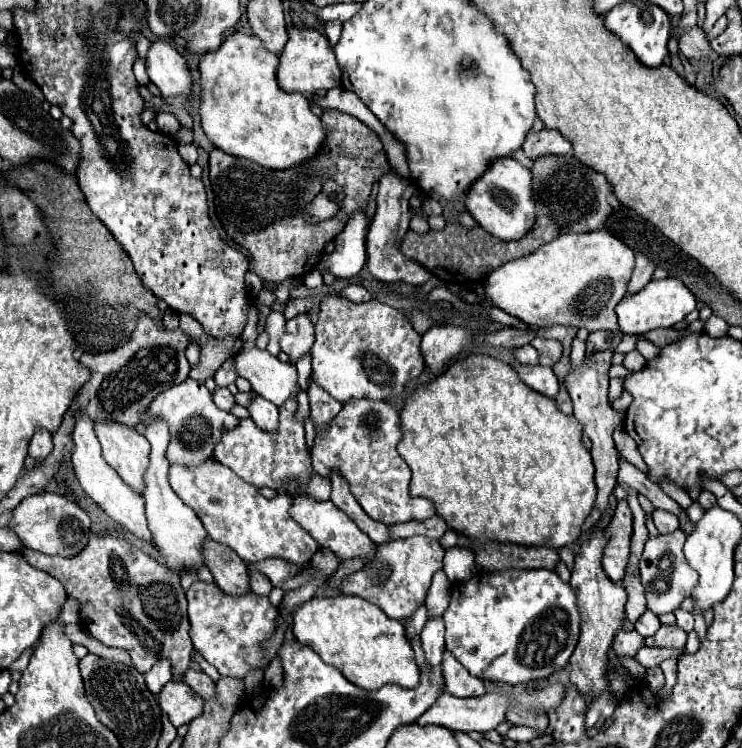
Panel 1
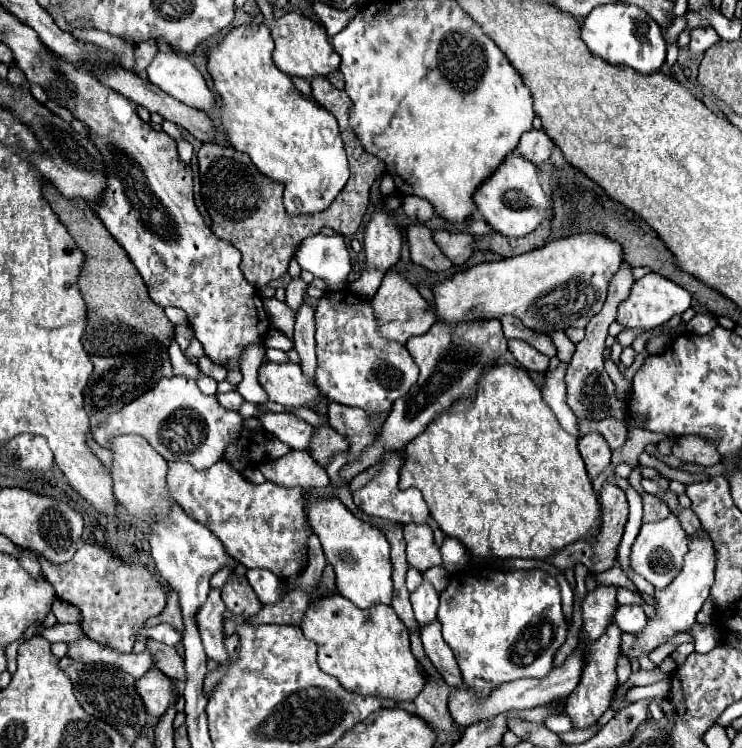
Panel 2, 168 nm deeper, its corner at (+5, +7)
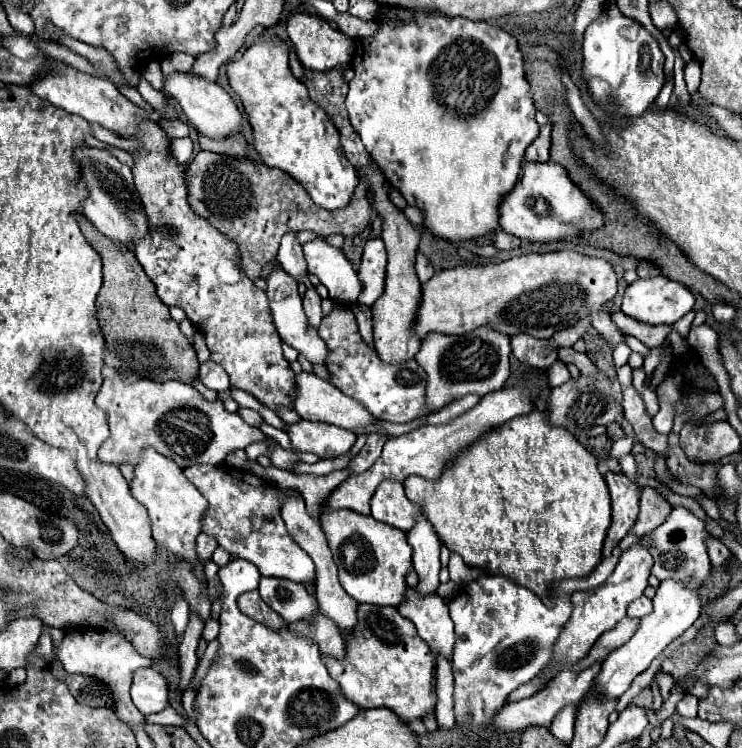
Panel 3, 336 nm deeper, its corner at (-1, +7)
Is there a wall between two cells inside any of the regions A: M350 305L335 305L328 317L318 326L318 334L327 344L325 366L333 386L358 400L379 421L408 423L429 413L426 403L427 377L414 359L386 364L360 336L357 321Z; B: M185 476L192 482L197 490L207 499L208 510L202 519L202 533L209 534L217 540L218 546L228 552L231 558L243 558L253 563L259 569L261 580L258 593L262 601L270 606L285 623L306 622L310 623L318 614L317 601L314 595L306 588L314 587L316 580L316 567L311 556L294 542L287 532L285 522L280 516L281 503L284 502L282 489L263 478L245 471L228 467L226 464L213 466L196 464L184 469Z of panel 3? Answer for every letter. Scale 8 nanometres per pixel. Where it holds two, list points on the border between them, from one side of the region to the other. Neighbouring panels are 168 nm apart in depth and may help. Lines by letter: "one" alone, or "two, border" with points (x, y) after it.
A: one
B: two, border (262, 577), (283, 577), (306, 587)

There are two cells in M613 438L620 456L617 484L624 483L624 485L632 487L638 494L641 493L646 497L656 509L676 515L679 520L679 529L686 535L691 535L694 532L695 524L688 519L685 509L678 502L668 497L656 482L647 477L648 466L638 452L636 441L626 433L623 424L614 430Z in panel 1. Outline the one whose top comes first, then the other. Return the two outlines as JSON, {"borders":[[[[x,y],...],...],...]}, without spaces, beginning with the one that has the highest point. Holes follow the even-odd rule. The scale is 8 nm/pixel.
{"borders":[[[[623,424],[619,425],[617,429],[614,430],[613,438],[619,456],[626,459],[631,465],[635,465],[637,469],[642,470],[644,474],[647,474],[649,472],[648,466],[644,458],[641,457],[640,452],[638,452],[636,441],[626,433]]],[[[621,456],[619,473],[617,475],[617,484],[619,485],[619,483],[632,487],[638,494],[641,493],[656,509],[668,511],[676,515],[677,520],[679,520],[679,529],[684,531],[686,535],[691,535],[694,532],[695,524],[688,519],[685,509],[674,499],[668,497],[656,482],[647,477],[647,474],[637,469],[635,465],[628,463]]]]}

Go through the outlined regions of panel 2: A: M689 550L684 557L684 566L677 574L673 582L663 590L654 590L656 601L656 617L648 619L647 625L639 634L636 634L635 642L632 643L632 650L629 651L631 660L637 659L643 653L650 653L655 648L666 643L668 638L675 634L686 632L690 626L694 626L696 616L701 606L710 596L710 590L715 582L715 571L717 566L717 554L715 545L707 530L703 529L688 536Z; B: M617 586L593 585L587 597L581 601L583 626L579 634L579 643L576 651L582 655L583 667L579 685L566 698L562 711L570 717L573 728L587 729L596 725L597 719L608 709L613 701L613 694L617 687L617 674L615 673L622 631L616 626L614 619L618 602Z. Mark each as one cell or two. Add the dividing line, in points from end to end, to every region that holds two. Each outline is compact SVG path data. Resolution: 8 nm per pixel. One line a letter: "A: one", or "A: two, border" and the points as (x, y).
A: one
B: two, border (613, 618), (596, 639), (589, 639), (583, 633), (583, 630)

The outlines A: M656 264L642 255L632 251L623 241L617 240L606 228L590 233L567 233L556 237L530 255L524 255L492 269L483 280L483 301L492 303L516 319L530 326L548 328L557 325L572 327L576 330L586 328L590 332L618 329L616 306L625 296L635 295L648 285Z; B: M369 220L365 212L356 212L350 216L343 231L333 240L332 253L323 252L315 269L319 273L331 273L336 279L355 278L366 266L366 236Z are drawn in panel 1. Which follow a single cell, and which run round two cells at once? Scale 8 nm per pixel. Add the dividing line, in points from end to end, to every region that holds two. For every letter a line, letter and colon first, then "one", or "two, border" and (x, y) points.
A: two, border (635, 252), (634, 266), (627, 280), (625, 295)
B: one

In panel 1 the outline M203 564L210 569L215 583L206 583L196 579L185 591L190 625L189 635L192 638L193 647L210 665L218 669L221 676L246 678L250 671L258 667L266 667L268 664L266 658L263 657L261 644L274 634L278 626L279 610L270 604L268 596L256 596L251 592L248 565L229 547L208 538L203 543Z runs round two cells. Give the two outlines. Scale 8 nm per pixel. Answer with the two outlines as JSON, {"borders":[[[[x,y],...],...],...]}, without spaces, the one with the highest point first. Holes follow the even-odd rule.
{"borders":[[[[211,541],[203,543],[203,564],[214,576],[215,585],[231,597],[241,597],[251,592],[249,568],[227,546]]],[[[194,580],[185,591],[189,635],[193,647],[213,665],[221,676],[246,678],[258,667],[266,667],[261,644],[269,640],[278,626],[279,610],[272,606],[268,596],[256,596],[250,592],[241,597],[231,597],[221,591],[215,583]]]]}

